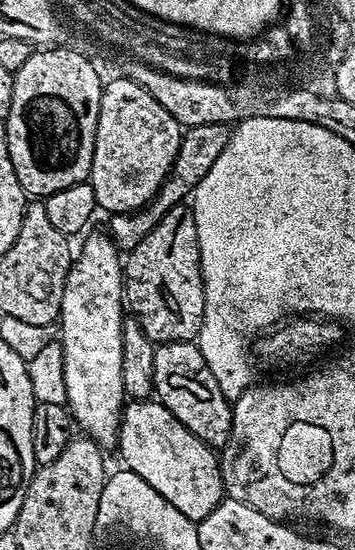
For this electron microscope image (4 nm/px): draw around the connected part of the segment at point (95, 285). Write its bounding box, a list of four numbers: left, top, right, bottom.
[59,231,127,450]

